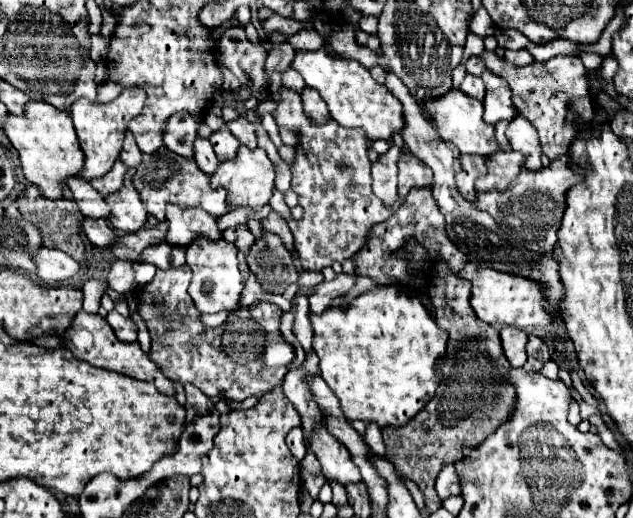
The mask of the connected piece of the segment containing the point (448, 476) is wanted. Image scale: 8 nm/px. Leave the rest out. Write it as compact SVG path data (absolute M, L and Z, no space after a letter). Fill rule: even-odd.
M444 465L438 479L436 479L436 493L440 499L448 499L452 495L460 495L458 491L458 479L454 479L454 465Z

